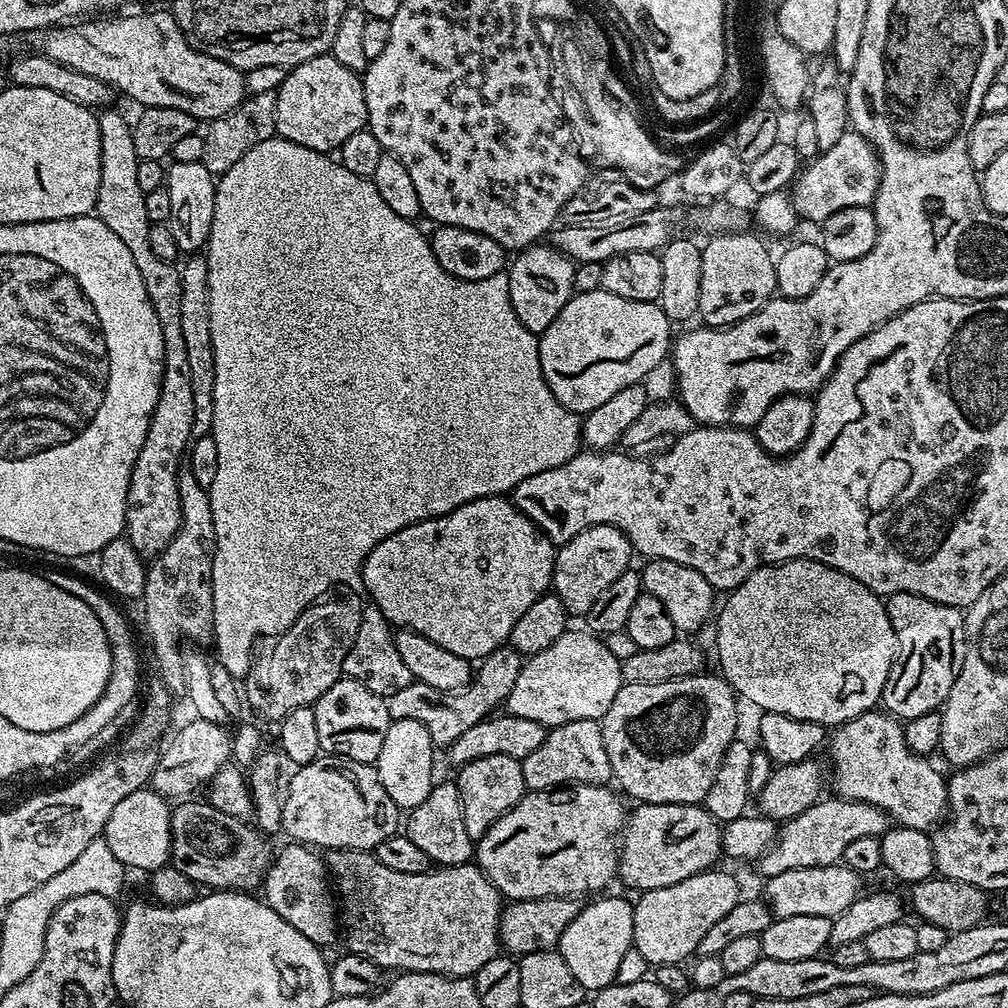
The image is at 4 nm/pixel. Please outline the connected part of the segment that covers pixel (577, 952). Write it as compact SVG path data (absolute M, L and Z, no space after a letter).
M608 896L596 898L593 904L584 904L580 912L562 930L562 938L558 945L560 956L570 966L570 974L578 978L585 993L595 994L606 986L616 983L618 966L626 955L626 950L632 947L632 931L634 930L634 918L632 917L633 901L623 900L620 896Z

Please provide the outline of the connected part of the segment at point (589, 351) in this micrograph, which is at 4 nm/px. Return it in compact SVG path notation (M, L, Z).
M604 292L604 300L589 298L584 294L573 295L570 301L570 313L562 314L550 322L550 326L539 333L540 361L542 374L554 394L554 398L564 408L577 414L587 414L598 410L618 390L626 390L626 386L641 383L660 363L665 363L674 340L673 325L668 316L656 302L634 302L630 298L618 298L618 294Z

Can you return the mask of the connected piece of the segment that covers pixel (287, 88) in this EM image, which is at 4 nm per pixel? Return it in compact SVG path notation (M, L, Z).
M330 54L295 65L275 94L275 135L298 142L298 146L332 154L339 150L346 138L350 138L350 134L358 134L368 127L363 79Z

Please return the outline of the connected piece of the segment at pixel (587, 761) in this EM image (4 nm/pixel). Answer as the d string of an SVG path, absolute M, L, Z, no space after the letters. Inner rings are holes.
M575 720L548 729L548 737L526 759L520 761L524 786L530 792L547 792L574 784L607 785L612 780L610 757L602 742L600 720Z

